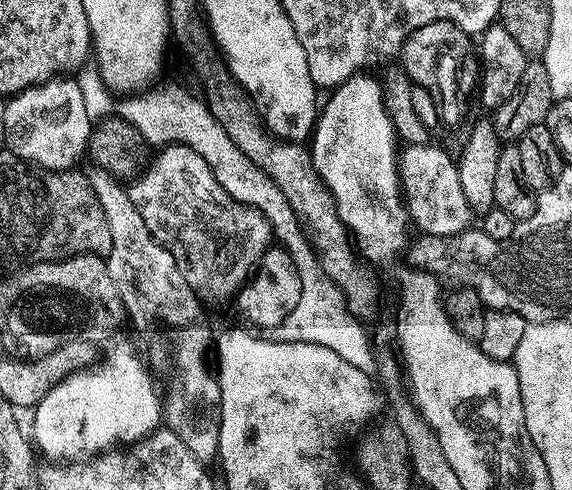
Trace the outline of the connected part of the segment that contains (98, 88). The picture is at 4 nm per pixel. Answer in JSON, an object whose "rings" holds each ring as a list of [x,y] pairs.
{"rings":[[[79,72],[76,80],[80,92],[84,94],[84,108],[87,109],[91,119],[112,117],[117,114],[140,131],[147,146],[192,147],[192,151],[196,151],[196,155],[200,155],[200,159],[208,163],[208,167],[216,175],[216,183],[220,183],[220,187],[224,187],[224,191],[228,191],[232,199],[251,205],[265,214],[269,219],[273,236],[281,248],[287,249],[290,241],[307,241],[305,233],[302,232],[302,225],[292,211],[292,203],[284,199],[284,191],[280,191],[280,187],[276,187],[276,183],[272,183],[272,179],[268,179],[268,175],[264,175],[264,171],[256,167],[256,163],[252,163],[252,159],[248,159],[248,155],[244,155],[244,151],[240,151],[240,147],[236,147],[232,139],[228,139],[228,131],[220,127],[220,123],[214,118],[201,96],[193,97],[186,89],[174,89],[171,93],[143,91],[116,100],[115,94],[107,89],[97,72],[86,72]]]}

